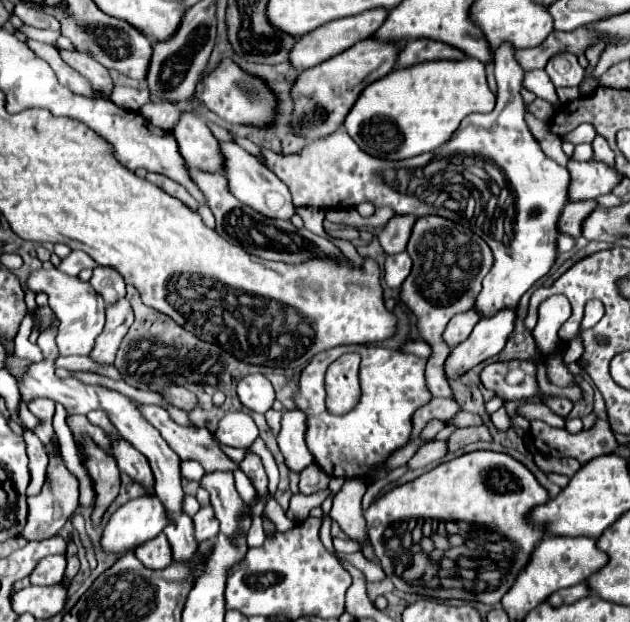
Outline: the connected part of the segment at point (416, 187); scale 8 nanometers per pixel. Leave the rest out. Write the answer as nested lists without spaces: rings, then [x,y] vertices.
[[[509,43],[495,51],[495,79],[499,87],[495,109],[485,115],[467,115],[455,135],[433,153],[423,153],[405,161],[379,159],[361,151],[359,145],[343,129],[339,129],[335,135],[319,139],[319,143],[305,145],[299,153],[279,155],[269,149],[261,149],[261,155],[265,165],[289,187],[295,207],[315,205],[317,209],[351,209],[361,203],[373,203],[375,207],[391,207],[399,215],[441,215],[475,231],[491,247],[495,257],[495,263],[485,275],[483,289],[475,303],[475,311],[481,317],[491,317],[503,311],[503,307],[513,309],[523,293],[551,269],[557,257],[555,225],[563,207],[567,205],[569,183],[567,167],[547,159],[539,147],[539,141],[525,123],[525,103],[519,93],[523,87],[523,69],[515,61],[513,47]]]

